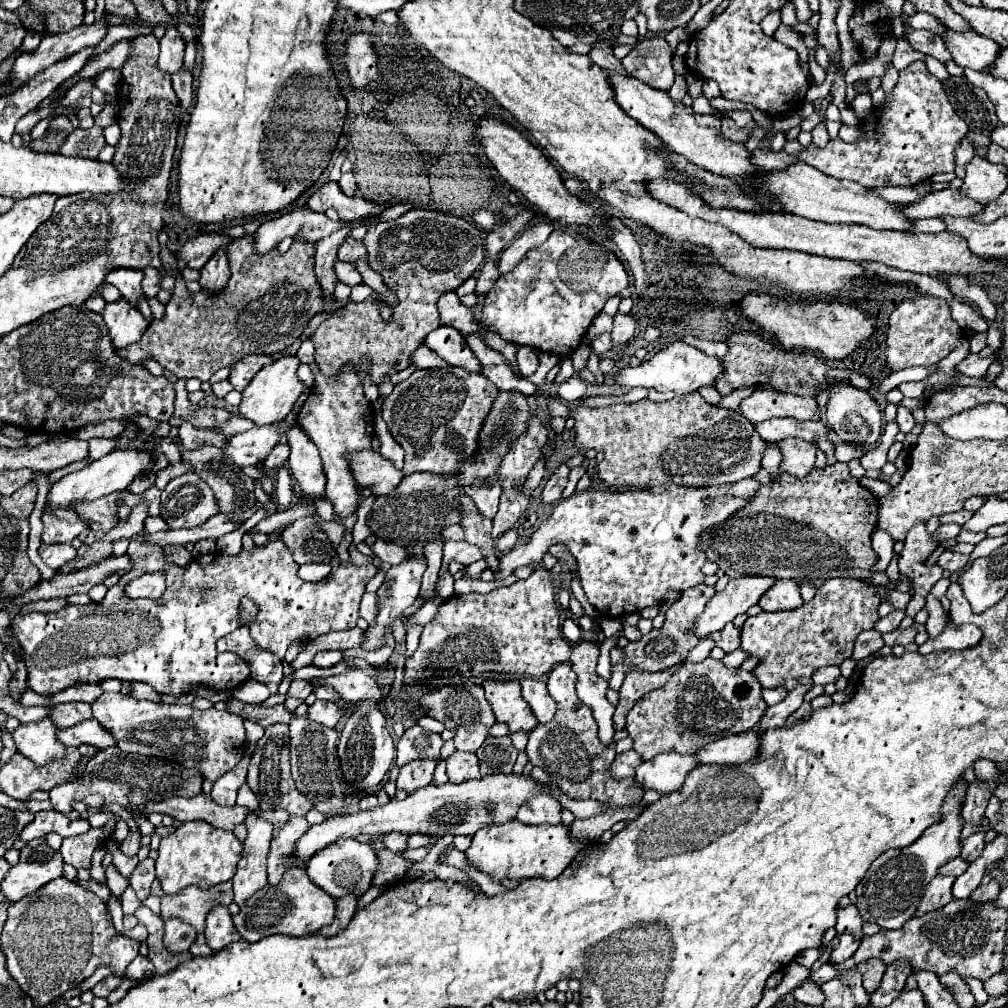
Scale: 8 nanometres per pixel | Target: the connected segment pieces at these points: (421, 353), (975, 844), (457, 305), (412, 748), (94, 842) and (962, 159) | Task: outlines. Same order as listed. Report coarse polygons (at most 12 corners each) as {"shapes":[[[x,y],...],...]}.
{"shapes":[[[425,345],[411,353],[409,365],[417,369],[448,366]],[[985,831],[963,841],[961,857],[971,863],[985,849]],[[453,291],[439,301],[439,319],[461,335],[479,333],[475,315]],[[419,725],[397,743],[397,765],[439,759],[441,737]],[[105,827],[65,837],[63,861],[91,869],[93,851],[105,843]],[[959,145],[955,163],[967,167],[975,151],[971,145]]]}

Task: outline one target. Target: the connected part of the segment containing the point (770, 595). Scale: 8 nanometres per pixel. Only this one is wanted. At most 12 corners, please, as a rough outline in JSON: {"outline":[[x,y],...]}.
{"outline":[[795,579],[777,581],[759,599],[763,611],[803,605]]}

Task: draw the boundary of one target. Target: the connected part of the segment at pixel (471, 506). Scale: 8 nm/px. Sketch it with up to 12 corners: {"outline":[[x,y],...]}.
{"outline":[[463,497],[467,543],[483,551],[492,572],[499,569],[492,521]]}

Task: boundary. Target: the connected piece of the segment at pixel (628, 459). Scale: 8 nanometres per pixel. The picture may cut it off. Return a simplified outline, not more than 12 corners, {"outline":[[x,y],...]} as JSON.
{"outline":[[482,366],[499,390],[575,417],[609,487],[735,483],[767,449],[751,421],[687,399],[573,413],[551,387]]}

